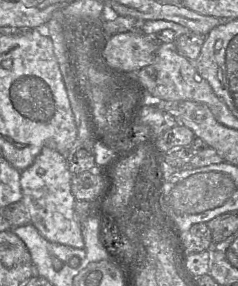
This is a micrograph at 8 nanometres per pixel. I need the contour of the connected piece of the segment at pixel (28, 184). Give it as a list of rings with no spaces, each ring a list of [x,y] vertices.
[[[44,146],[31,166],[20,173],[21,203],[29,214],[32,224],[46,240],[58,244],[83,248],[81,222],[74,210],[76,199],[71,191],[71,177],[65,156],[57,150]]]

